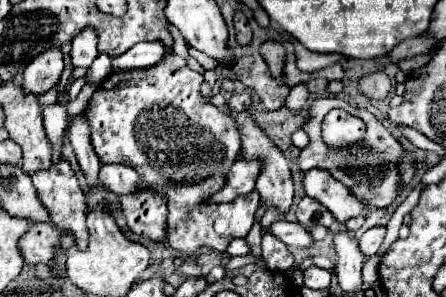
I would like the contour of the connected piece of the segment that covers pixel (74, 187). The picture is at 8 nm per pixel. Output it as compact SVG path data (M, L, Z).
M58 161L48 171L38 171L32 175L32 183L38 191L38 197L42 205L48 209L52 223L58 225L58 229L66 229L66 233L74 239L78 249L86 249L88 245L88 229L86 229L86 195L82 193L78 179L70 167L68 161Z

